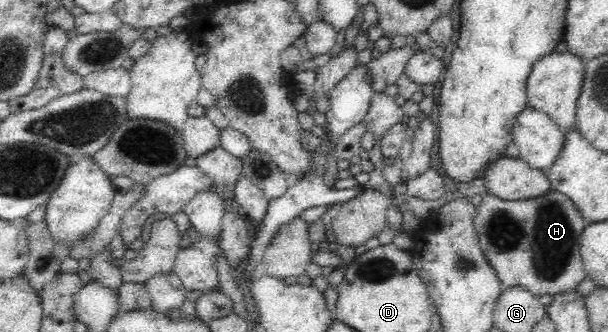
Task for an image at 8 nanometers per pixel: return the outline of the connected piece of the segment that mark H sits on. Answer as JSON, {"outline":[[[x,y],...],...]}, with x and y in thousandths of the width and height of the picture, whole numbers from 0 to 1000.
{"outline":[[[903,572],[900,584],[870,602],[831,602],[798,587],[778,648],[778,681],[788,711],[788,738],[827,867],[859,861],[880,892],[939,883],[956,855],[964,819],[954,762],[954,726],[964,675],[936,596],[914,572]]]}

